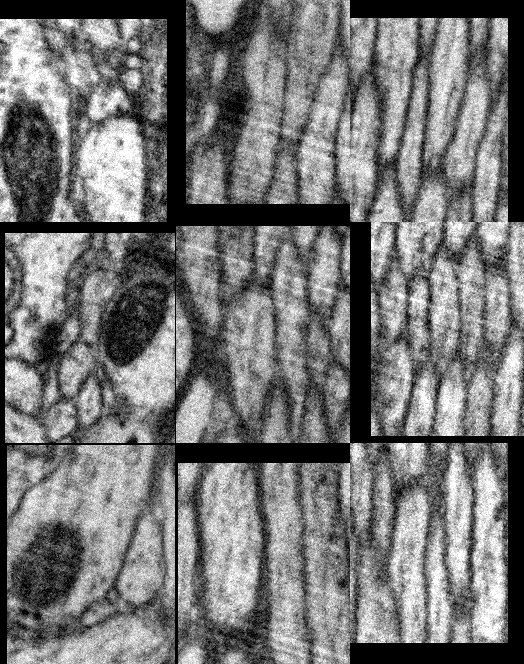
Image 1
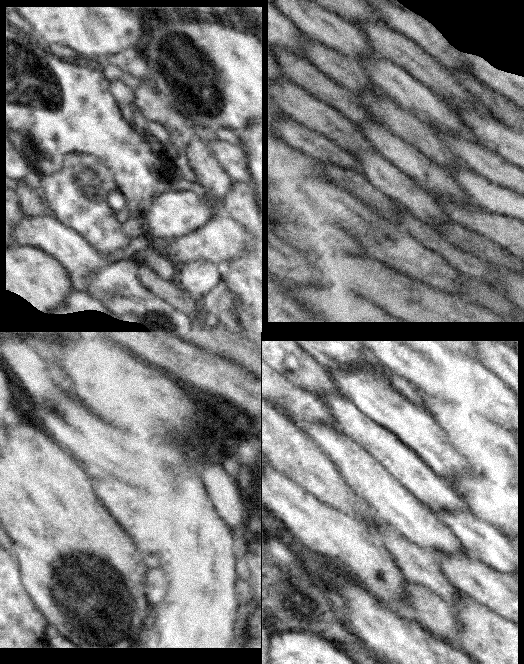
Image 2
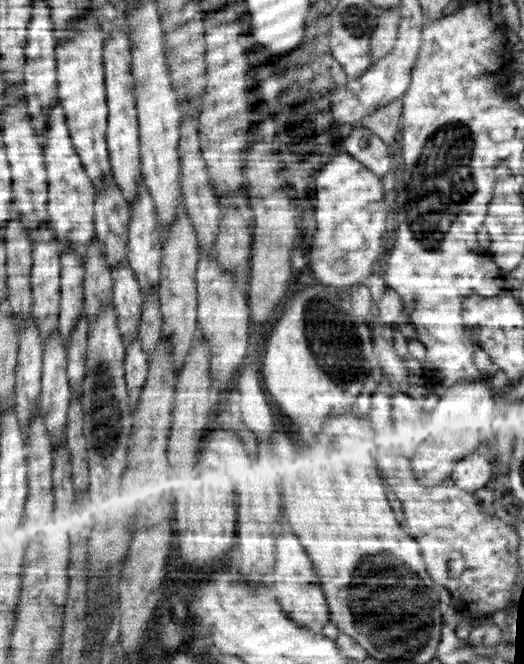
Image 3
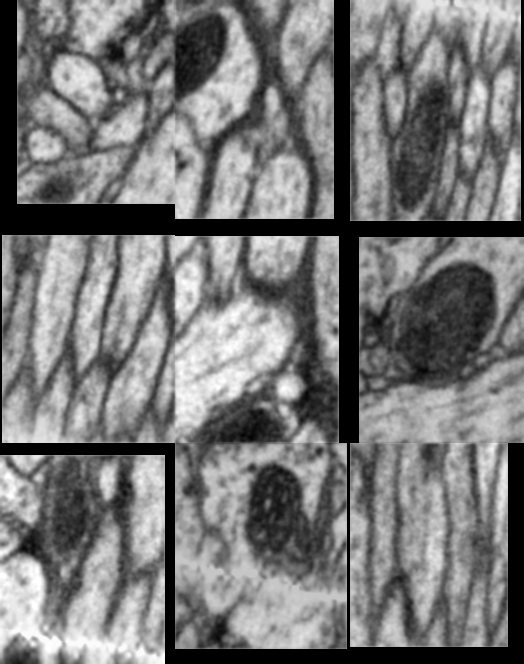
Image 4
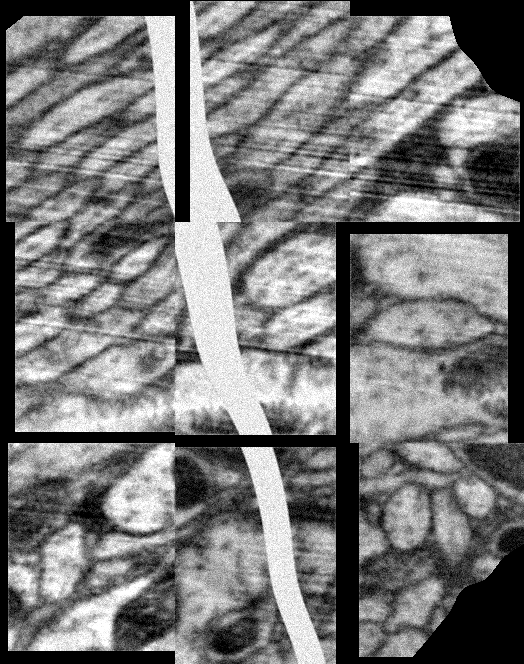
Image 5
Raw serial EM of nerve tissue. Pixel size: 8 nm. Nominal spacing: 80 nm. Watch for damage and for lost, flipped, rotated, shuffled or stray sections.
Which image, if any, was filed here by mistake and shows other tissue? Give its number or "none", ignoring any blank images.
none

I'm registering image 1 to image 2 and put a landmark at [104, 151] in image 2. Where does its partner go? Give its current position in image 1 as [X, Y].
[28, 276]

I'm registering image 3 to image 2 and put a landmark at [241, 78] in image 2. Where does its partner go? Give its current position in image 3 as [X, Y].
[308, 391]

